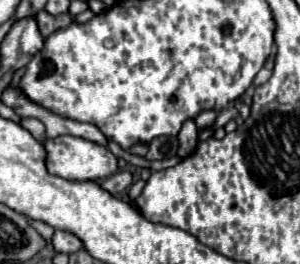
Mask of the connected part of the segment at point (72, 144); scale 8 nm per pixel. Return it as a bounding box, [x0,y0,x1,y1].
[45,135,115,179]

